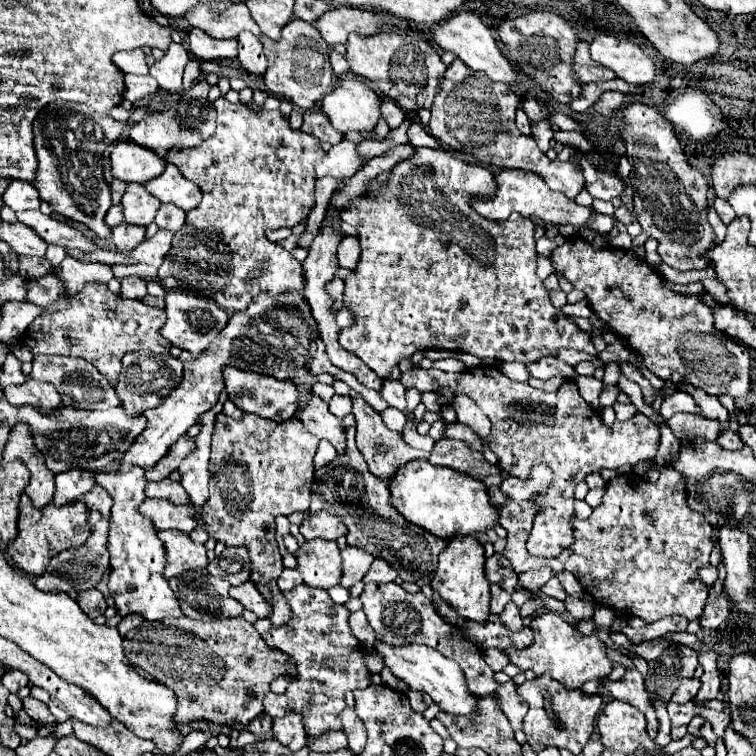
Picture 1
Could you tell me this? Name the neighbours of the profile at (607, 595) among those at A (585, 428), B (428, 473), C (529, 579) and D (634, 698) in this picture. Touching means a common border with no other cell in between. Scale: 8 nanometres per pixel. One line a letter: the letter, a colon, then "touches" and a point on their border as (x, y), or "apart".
A: touches (531, 527)
B: touches (495, 509)
C: touches (537, 569)
D: apart

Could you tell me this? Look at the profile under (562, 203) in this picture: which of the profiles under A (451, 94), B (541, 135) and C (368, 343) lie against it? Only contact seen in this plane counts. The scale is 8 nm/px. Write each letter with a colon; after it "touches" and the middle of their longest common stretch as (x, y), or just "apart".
A: touches (542, 178)
B: apart
C: touches (488, 199)

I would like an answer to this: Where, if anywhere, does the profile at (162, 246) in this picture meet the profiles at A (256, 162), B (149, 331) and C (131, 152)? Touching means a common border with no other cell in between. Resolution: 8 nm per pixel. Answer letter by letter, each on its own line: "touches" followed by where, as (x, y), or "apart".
A: touches (168, 251)
B: apart
C: apart

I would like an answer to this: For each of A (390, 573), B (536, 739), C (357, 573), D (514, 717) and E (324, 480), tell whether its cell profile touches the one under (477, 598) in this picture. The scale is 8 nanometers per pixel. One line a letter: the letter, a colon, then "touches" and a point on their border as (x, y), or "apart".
A: apart
B: apart
C: apart
D: apart
E: touches (437, 561)

